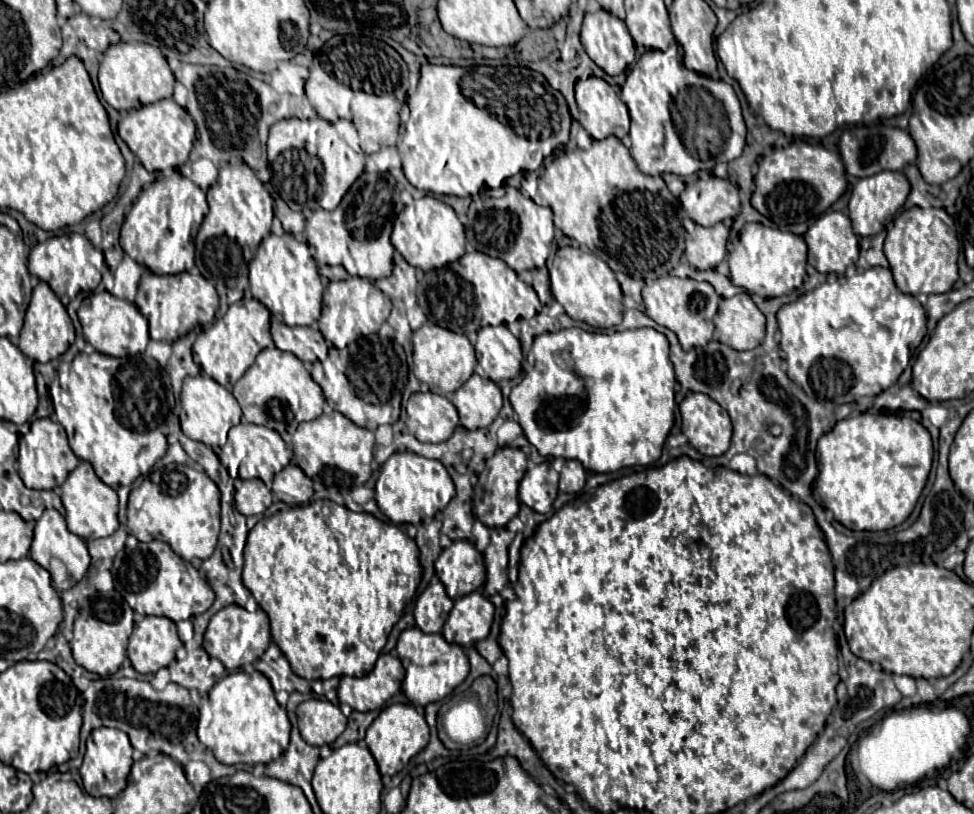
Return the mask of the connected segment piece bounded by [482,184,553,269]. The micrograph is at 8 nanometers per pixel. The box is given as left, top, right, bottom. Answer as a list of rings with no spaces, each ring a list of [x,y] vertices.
[[[506,184],[497,189],[487,190],[483,198],[482,210],[506,207],[517,215],[519,235],[529,241],[533,269],[545,267],[549,247],[553,241],[551,209],[533,203],[531,197],[525,197],[521,191]]]

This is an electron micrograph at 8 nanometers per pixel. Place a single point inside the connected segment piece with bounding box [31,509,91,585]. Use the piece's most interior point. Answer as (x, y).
(52, 538)

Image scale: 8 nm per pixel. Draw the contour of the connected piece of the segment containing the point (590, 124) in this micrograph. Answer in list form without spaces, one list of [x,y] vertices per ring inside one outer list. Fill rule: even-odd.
[[[589,77],[585,81],[577,81],[575,83],[575,99],[577,99],[577,107],[579,107],[579,123],[585,127],[585,131],[593,137],[593,139],[605,139],[609,135],[615,135],[619,139],[623,139],[629,133],[629,111],[627,105],[619,99],[617,91],[603,79],[599,77]]]

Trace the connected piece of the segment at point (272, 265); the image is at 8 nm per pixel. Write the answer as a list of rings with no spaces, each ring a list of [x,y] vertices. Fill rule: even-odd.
[[[269,235],[265,241],[261,241],[255,259],[249,263],[249,281],[253,297],[259,299],[275,317],[283,319],[289,327],[311,325],[319,319],[323,285],[317,263],[309,253],[307,243],[299,243],[293,235]]]

